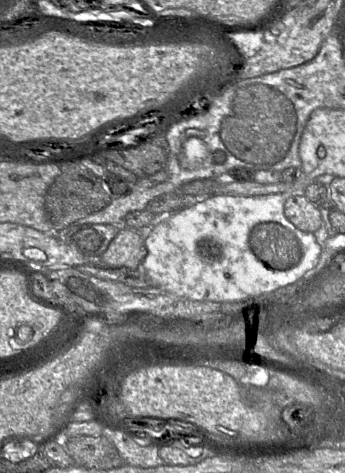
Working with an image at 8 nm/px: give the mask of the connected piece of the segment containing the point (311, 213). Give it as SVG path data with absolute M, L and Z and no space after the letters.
M304 194L290 196L284 204L284 215L297 229L314 233L321 225L319 209Z

